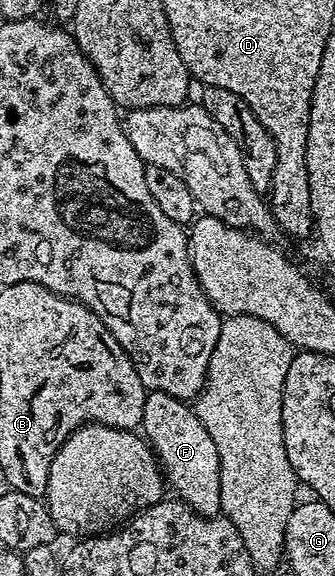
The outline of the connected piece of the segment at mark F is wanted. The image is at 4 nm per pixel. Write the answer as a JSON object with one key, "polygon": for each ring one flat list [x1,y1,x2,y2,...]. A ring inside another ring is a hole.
{"polygon":[[148,391,143,404,143,420,139,427,149,447,157,456,166,483,180,501,185,502,204,518,221,514,221,465,219,448,207,433,207,428,186,399,167,396,167,392]]}

